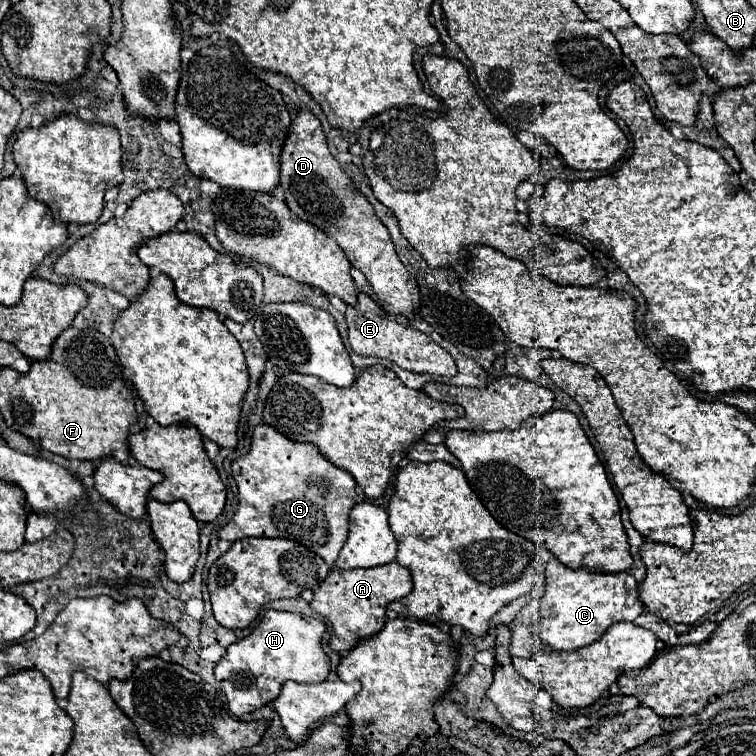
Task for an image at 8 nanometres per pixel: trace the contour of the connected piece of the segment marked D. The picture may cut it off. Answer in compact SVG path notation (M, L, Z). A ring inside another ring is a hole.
M300 111L296 115L280 157L280 169L280 185L286 193L286 203L292 213L316 225L340 245L352 267L360 269L366 275L380 305L392 317L414 315L422 305L416 279L398 259L390 239L390 231L376 217L370 201L352 183L340 163L330 155L322 125L312 113Z

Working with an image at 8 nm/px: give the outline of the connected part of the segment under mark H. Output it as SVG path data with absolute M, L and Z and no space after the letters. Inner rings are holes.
M266 611L254 631L242 641L232 643L214 667L214 675L222 683L232 715L240 717L252 713L274 701L282 683L288 679L298 683L324 681L330 671L330 659L320 643L324 631L326 625L320 619L306 619L300 613L288 611Z

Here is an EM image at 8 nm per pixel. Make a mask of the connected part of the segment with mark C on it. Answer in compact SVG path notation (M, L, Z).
M550 559L546 563L544 587L546 587L544 597L538 601L526 603L512 623L512 645L510 645L512 657L532 657L536 653L538 643L544 643L552 651L576 651L580 647L586 647L598 641L610 625L618 621L634 621L642 613L642 603L636 591L638 585L630 573L608 575L608 573L596 573L596 571L586 571L586 569L570 569L562 565L558 559Z

